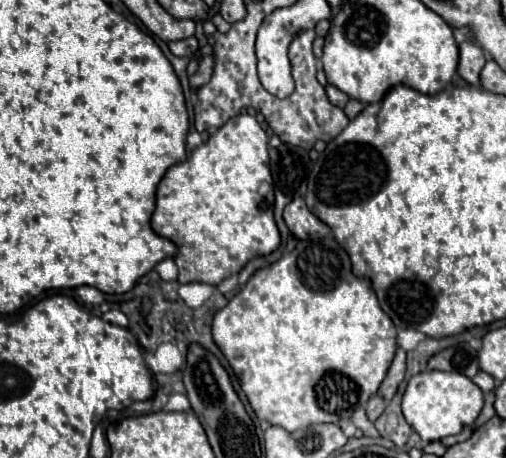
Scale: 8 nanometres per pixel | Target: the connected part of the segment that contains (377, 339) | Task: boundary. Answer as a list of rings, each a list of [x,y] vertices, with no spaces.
[[[331,234],[317,242],[297,242],[291,254],[257,270],[245,288],[213,316],[211,332],[233,374],[239,378],[255,416],[287,432],[351,418],[357,408],[363,408],[377,394],[397,348],[391,318],[383,314],[371,284],[365,278],[353,276],[347,252]]]

